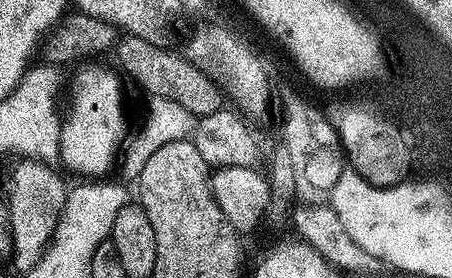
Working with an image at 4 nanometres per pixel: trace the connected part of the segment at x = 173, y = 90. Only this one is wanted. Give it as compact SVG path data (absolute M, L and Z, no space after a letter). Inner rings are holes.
M123 34L117 40L118 63L146 90L147 96L164 97L168 101L176 101L176 105L184 105L195 117L223 110L224 96L220 88L191 63L189 58L171 53L165 47L149 44L141 37ZM123 38L123 39L122 39Z

